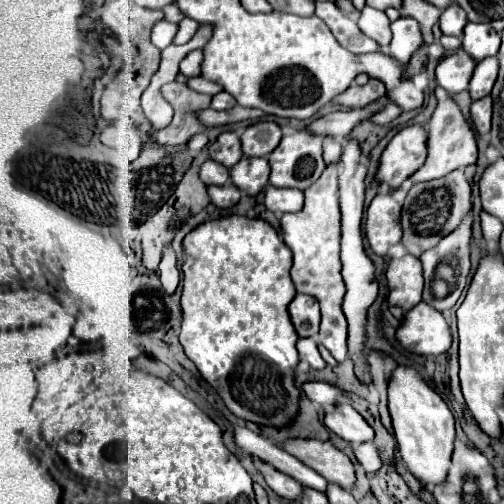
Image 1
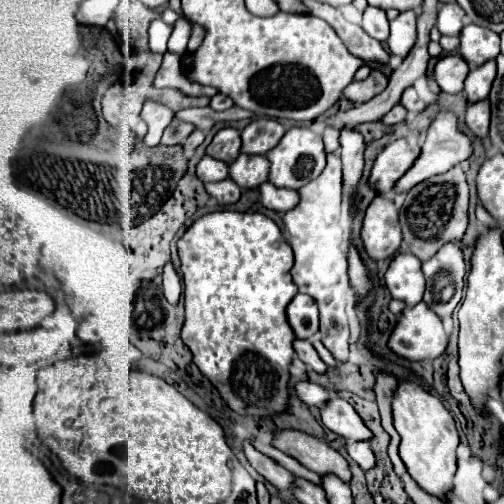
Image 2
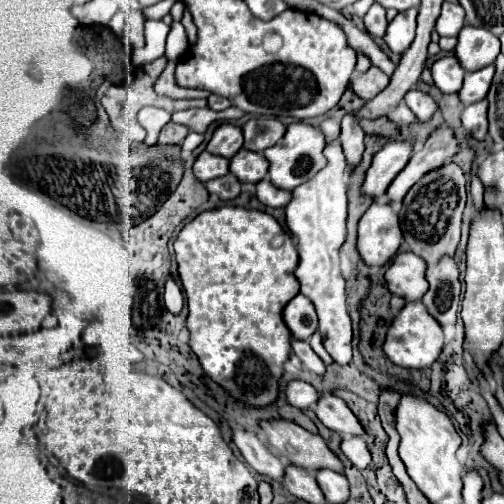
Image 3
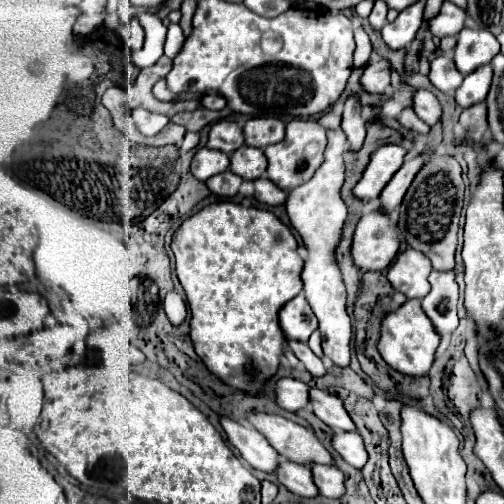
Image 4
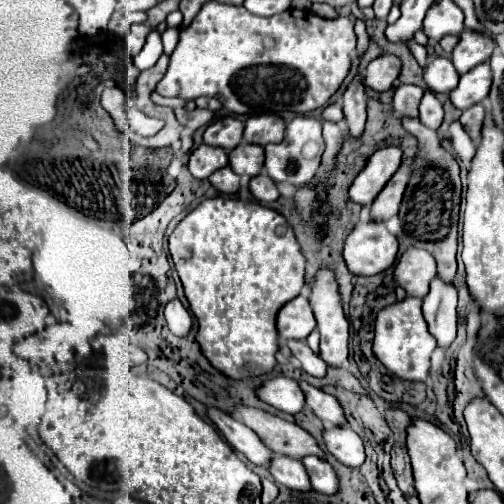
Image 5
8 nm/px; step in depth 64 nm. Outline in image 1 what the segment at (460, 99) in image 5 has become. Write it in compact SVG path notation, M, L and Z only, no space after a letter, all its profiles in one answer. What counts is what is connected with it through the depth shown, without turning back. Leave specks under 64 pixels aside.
M492 56L492 58L484 58L476 70L474 70L474 76L470 80L470 96L472 100L480 100L484 96L488 96L492 92L492 86L496 82L496 76L498 76L498 58Z

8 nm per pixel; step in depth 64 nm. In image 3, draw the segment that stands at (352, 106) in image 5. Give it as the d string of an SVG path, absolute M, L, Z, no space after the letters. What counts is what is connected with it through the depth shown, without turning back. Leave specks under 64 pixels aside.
M346 114L342 118L342 132L340 132L340 142L342 142L342 150L346 156L346 164L348 164L348 172L352 172L356 168L356 164L360 164L362 160L362 152L364 152L364 130L360 128L358 120L352 120L352 114Z

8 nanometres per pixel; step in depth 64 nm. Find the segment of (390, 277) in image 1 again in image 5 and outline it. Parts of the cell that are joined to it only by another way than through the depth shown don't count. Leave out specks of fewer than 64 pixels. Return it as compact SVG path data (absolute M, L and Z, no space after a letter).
M408 248L396 268L394 268L394 280L398 286L406 290L408 296L424 298L430 290L430 280L436 276L436 262L428 252L418 248Z

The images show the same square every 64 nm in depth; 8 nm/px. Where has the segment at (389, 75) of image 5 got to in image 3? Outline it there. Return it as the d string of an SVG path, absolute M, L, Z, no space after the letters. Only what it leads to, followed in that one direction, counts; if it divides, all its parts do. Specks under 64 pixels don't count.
M370 66L370 70L362 76L354 76L350 80L350 88L352 92L362 98L362 100L372 100L378 92L382 92L386 86L388 86L388 76L376 68L376 66Z

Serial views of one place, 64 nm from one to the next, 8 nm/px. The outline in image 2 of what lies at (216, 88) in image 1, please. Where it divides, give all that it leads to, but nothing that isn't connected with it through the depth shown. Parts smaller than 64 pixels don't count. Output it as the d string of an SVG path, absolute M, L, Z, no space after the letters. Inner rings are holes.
M192 24L192 36L190 36L190 42L188 42L188 48L186 48L186 52L194 52L200 44L202 44L202 40L204 40L204 28L197 24ZM168 50L163 55L162 66L160 72L154 78L154 88L178 88L180 92L188 94L188 96L214 96L218 90L212 86L202 86L198 82L190 82L184 78L184 74L180 72L181 58L175 53ZM146 100L144 108L142 108L142 118L148 124L148 134L144 136L144 144L156 146L156 144L160 144L164 128L172 122L174 112L168 106L162 106L154 100Z

